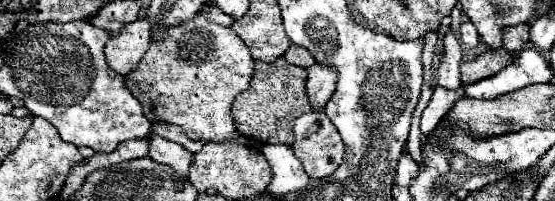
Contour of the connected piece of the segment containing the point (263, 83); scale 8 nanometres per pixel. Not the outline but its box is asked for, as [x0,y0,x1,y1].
[233,57,311,145]

